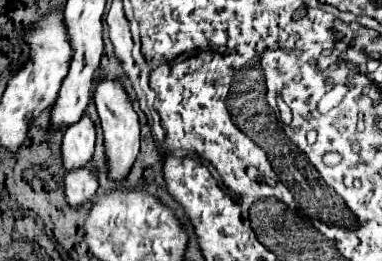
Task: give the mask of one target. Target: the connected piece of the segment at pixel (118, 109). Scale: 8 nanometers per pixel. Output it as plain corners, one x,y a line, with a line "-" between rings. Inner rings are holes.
106,75
98,77
98,83
92,91
102,129
104,129
104,147
106,147
106,157
108,157
108,167
110,167
110,177
114,179
124,179
138,155
140,149
140,125
138,125
138,115
132,109
132,101
128,93
124,91
122,83
116,79
110,79

